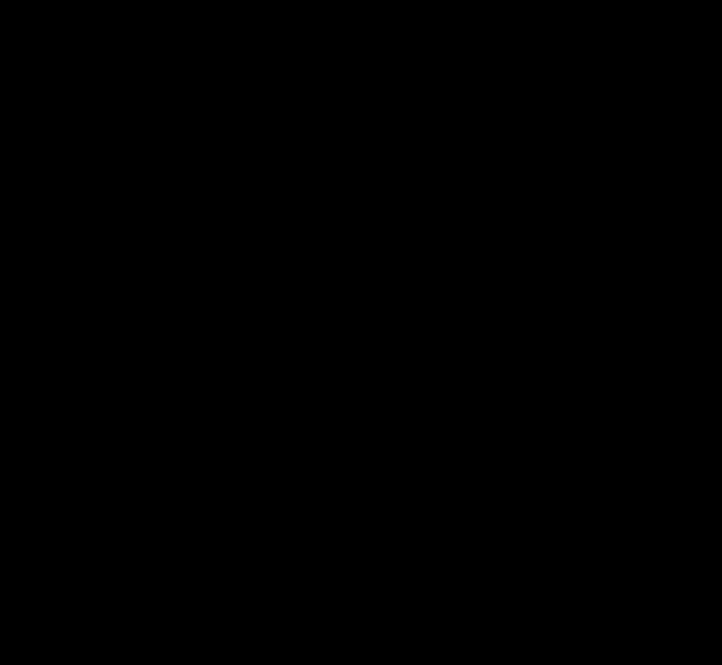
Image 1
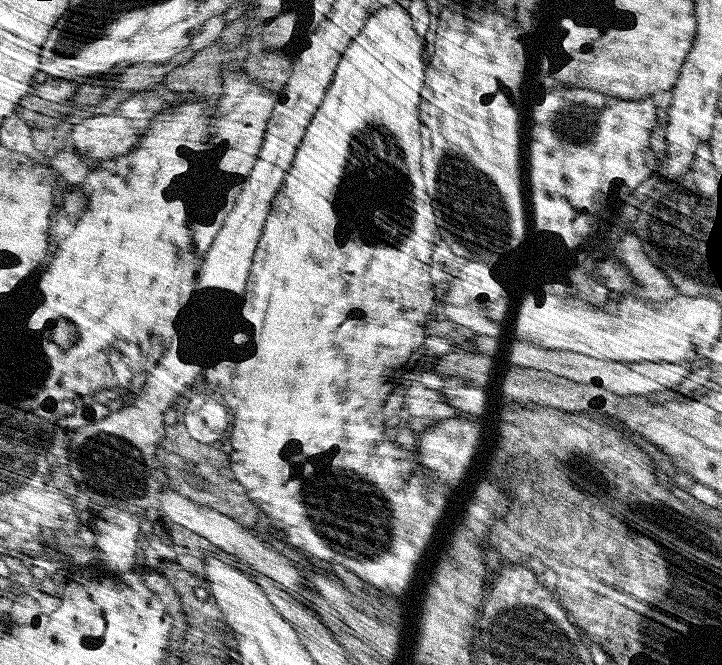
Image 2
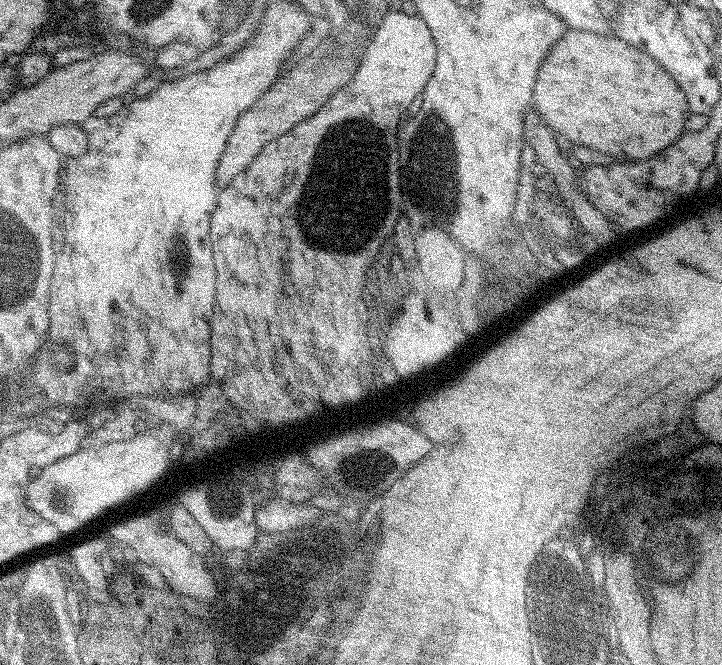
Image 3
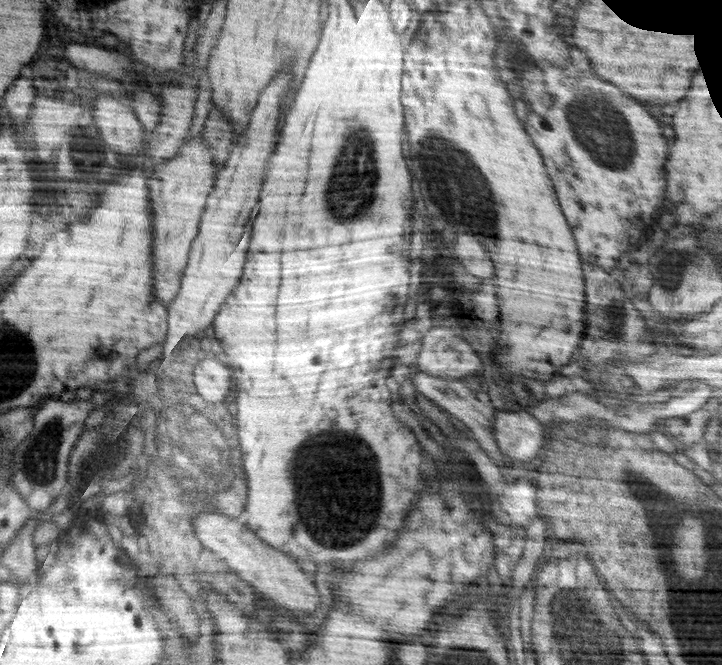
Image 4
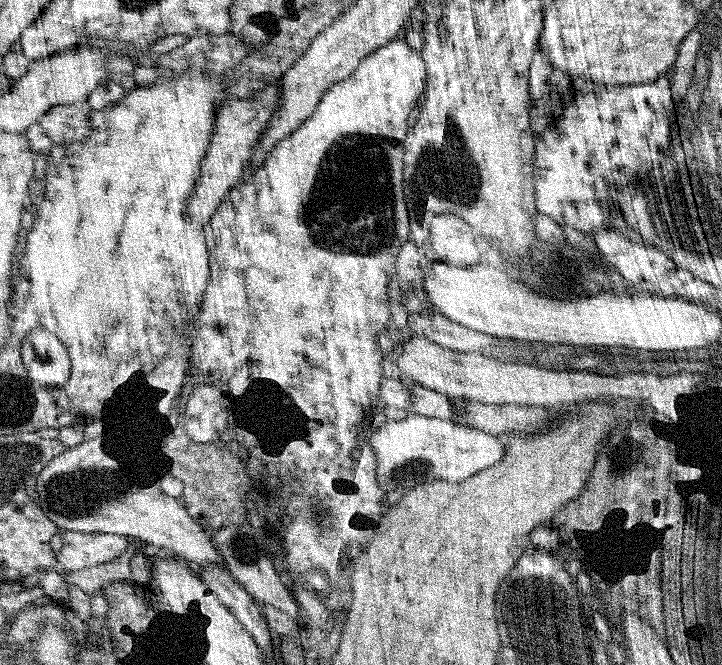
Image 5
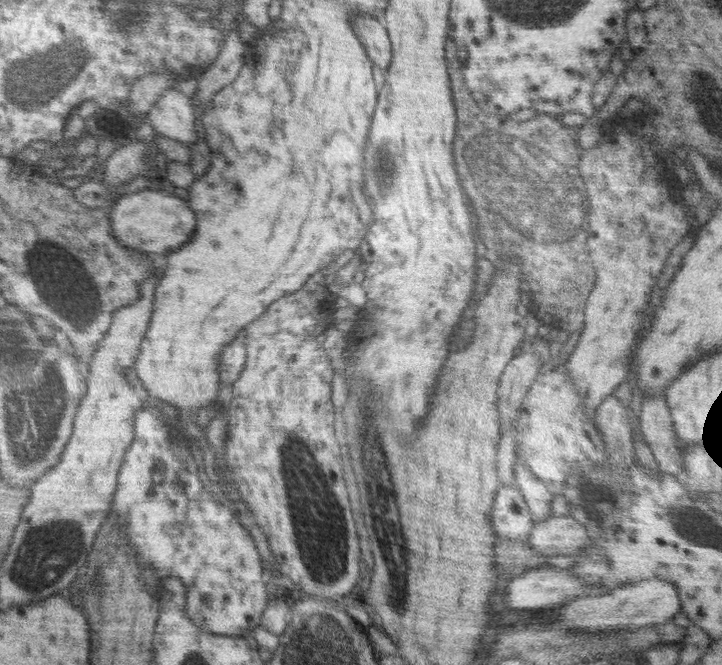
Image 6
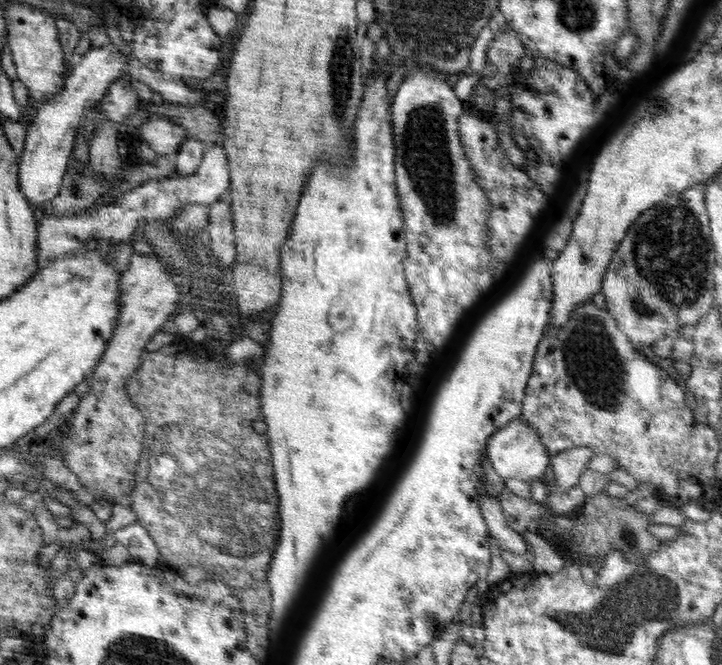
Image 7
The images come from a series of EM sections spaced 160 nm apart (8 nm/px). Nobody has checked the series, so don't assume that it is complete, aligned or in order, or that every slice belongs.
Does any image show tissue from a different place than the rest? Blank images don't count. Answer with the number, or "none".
none

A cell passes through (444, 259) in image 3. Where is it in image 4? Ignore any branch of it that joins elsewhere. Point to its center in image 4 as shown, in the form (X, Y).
(469, 252)

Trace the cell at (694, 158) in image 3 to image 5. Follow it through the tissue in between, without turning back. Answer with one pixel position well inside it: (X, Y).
(609, 138)

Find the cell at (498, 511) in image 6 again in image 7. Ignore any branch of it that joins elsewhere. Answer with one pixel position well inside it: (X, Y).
(158, 200)

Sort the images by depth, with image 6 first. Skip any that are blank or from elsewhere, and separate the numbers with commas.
6, 7, 4, 2, 5, 3

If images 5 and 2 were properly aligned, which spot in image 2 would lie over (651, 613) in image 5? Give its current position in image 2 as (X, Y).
(632, 617)

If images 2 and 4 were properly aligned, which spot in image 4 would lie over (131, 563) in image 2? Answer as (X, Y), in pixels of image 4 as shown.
(99, 569)

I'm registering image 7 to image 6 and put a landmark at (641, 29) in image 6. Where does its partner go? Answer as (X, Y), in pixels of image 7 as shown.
(65, 611)

